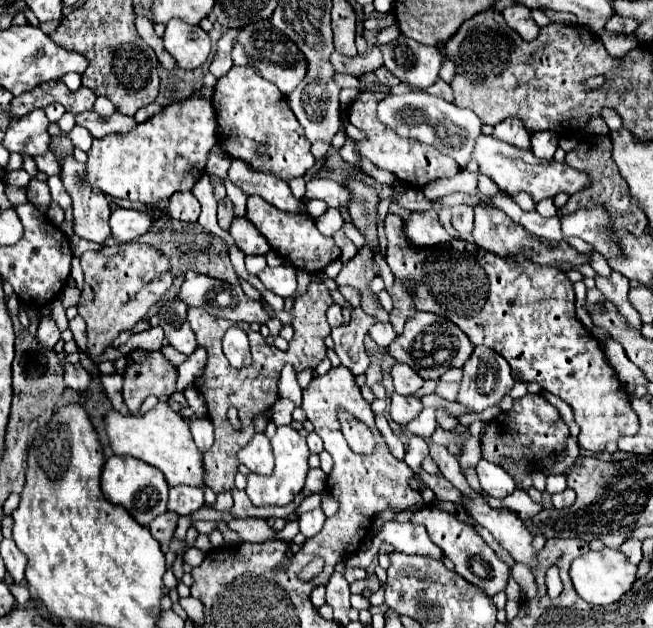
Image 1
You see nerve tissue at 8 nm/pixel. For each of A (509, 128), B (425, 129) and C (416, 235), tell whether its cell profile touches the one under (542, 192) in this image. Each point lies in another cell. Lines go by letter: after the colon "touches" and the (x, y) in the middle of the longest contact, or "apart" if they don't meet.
A: touches (510, 143)
B: touches (474, 145)
C: apart

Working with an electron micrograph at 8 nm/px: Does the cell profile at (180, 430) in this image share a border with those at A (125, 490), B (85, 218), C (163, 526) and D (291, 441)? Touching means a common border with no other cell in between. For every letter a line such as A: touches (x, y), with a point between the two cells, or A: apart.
A: touches (146, 463)
B: apart
C: apart
D: apart

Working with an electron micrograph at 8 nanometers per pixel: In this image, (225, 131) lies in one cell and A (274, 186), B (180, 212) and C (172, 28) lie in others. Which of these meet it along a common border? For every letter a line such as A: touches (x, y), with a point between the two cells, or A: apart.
A: touches (259, 169)
B: apart
C: apart

